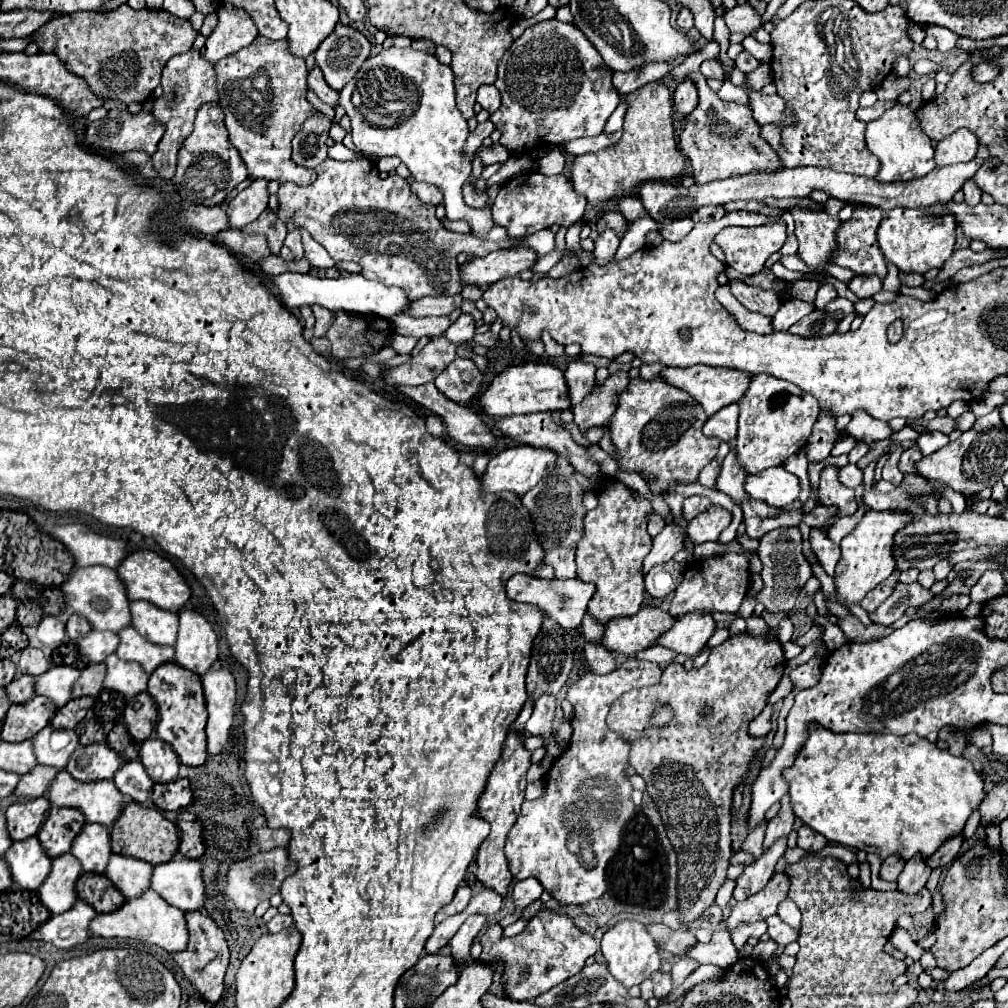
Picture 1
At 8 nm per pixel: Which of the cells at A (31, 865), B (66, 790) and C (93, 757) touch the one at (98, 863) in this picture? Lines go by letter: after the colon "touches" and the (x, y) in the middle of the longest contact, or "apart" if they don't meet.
A: apart
B: touches (99, 824)
C: apart

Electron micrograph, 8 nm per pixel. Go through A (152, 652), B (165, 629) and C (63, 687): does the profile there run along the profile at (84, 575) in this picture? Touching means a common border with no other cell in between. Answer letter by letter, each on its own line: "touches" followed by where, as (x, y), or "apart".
A: touches (123, 628)
B: touches (130, 613)
C: apart

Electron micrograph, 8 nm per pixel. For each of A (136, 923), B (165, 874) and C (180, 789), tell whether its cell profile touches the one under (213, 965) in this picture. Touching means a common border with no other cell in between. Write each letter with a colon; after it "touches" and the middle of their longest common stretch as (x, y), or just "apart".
A: touches (188, 935)
B: touches (194, 911)
C: apart

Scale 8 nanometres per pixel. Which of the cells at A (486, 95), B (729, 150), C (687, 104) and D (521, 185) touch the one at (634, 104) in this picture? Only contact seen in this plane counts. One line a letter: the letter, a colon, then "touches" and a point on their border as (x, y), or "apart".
A: apart
B: touches (680, 149)
C: touches (672, 107)
D: touches (575, 190)

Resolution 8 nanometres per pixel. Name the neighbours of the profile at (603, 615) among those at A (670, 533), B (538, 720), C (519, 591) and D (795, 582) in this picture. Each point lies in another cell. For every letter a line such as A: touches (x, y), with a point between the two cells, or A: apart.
A: touches (645, 557)
B: apart
C: touches (593, 593)
D: apart

